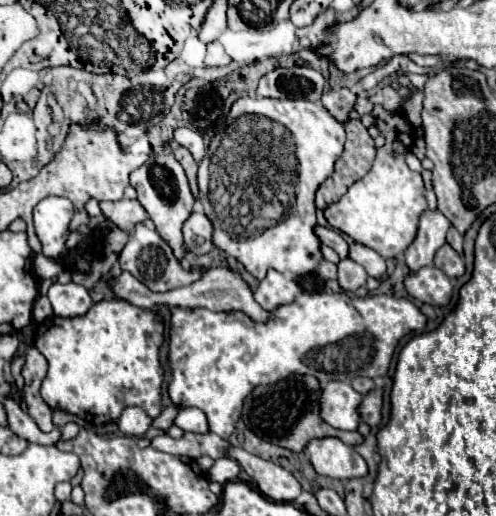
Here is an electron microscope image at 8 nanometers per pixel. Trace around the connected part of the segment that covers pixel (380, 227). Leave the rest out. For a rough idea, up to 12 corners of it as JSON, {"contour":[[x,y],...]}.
{"contour":[[374,106],[385,137],[372,170],[324,216],[396,258],[428,208],[404,160],[412,126]]}

